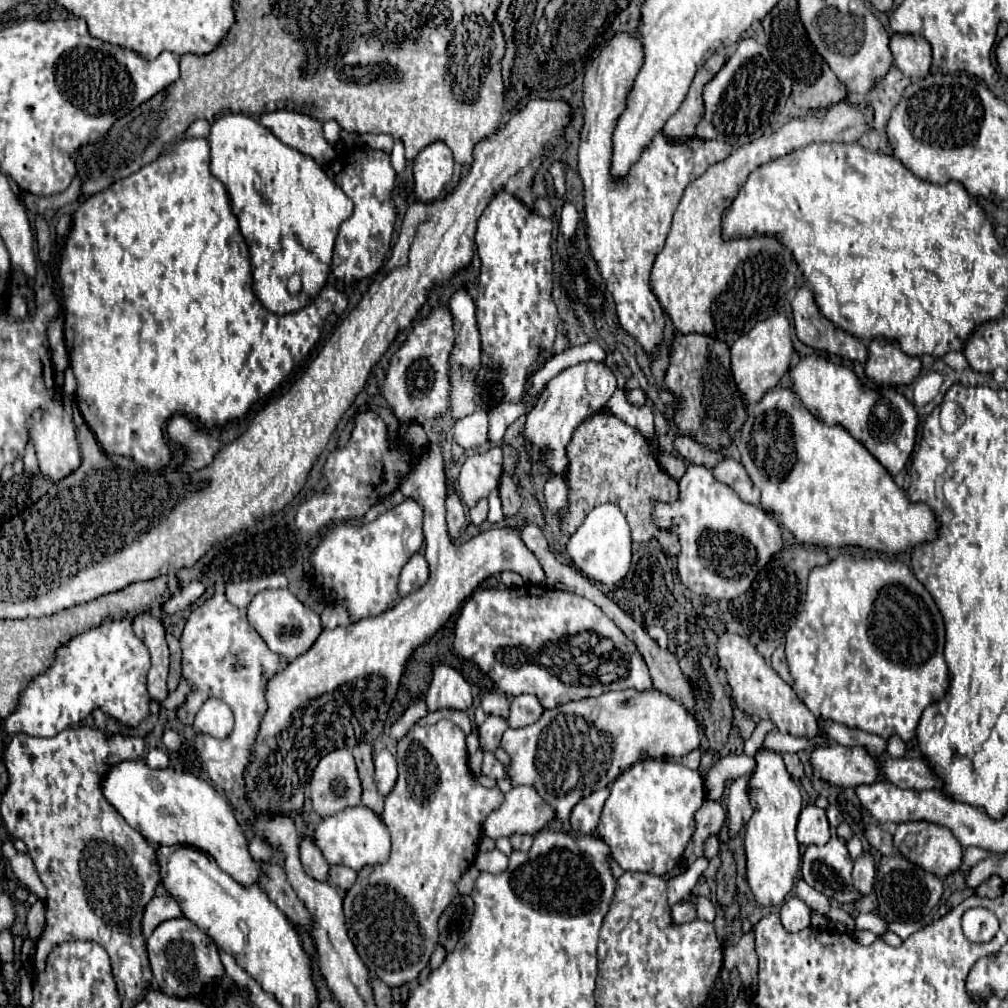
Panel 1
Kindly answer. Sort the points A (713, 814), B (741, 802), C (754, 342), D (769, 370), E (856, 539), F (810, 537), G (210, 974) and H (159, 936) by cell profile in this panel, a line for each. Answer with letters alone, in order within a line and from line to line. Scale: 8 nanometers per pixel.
A
B
C D
E F
G H

